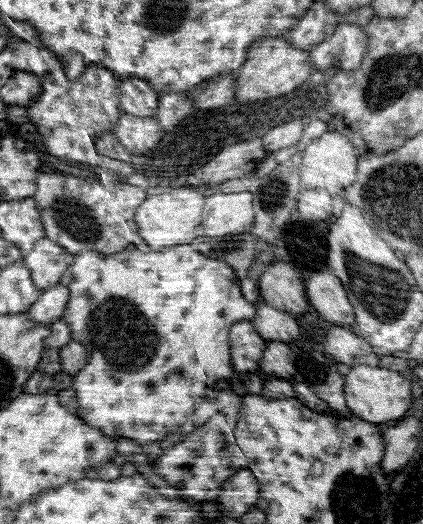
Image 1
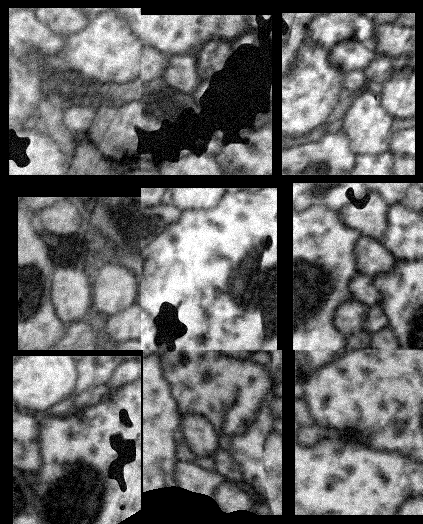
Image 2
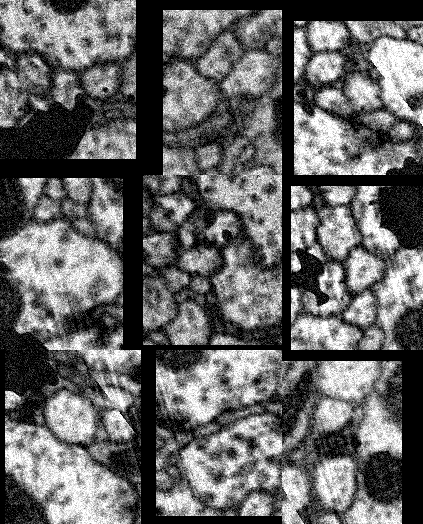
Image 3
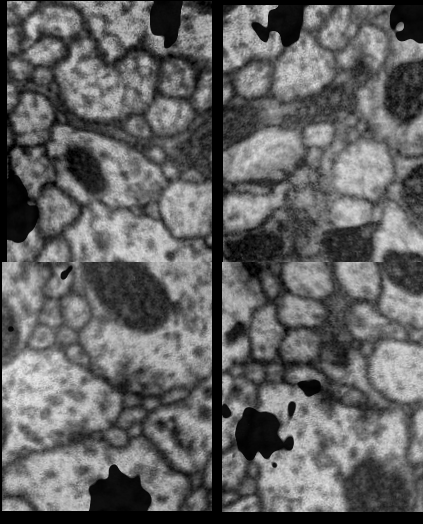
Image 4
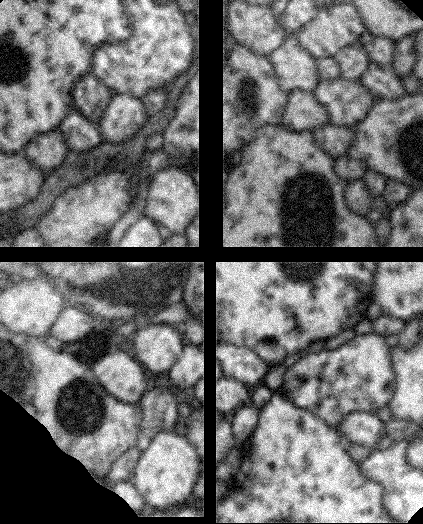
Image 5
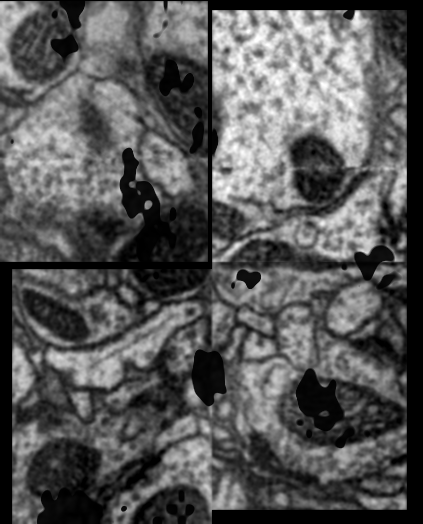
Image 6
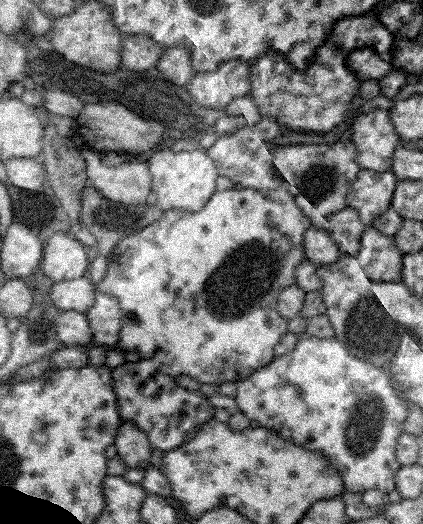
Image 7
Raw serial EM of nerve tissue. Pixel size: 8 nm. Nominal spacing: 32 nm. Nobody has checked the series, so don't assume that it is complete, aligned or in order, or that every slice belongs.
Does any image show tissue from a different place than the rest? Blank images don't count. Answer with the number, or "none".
6

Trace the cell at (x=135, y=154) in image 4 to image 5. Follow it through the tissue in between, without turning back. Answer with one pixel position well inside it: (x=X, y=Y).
(x=245, y=96)

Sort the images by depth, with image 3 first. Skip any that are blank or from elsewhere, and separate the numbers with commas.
3, 5, 2, 4, 7, 1

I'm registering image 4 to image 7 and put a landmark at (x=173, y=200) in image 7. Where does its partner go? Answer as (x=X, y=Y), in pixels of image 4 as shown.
(x=197, y=227)

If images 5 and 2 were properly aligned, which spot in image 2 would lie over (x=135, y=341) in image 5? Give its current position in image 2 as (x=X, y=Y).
(x=101, y=270)

